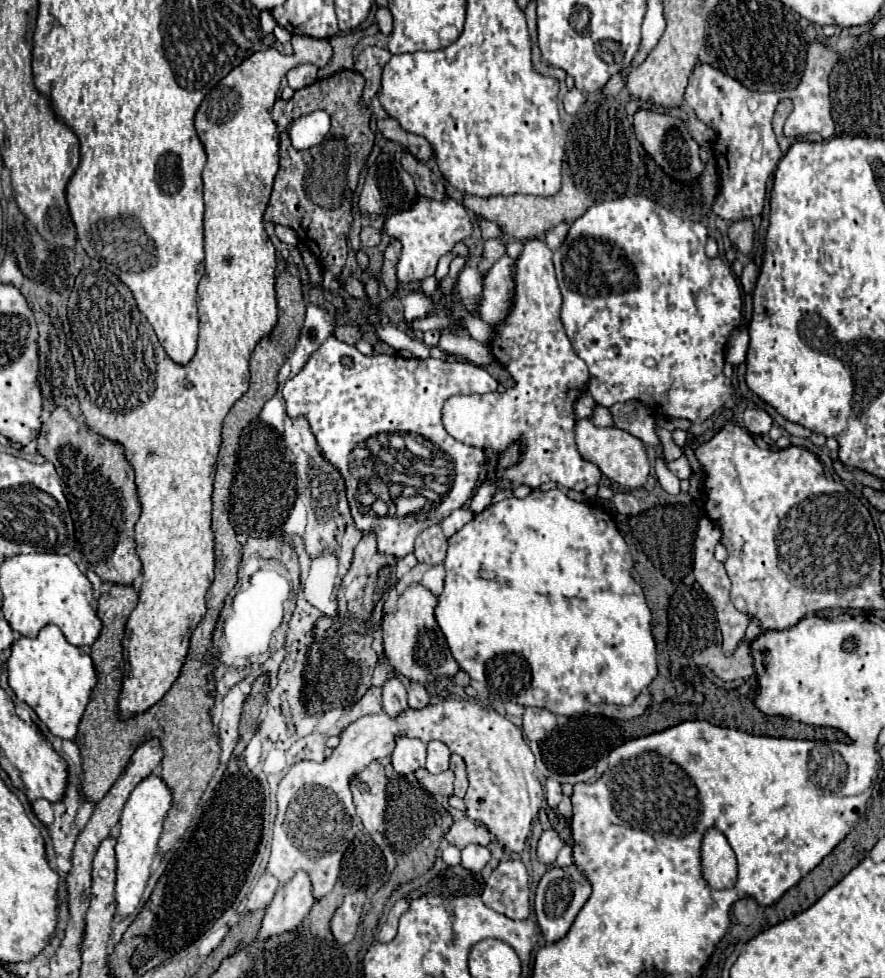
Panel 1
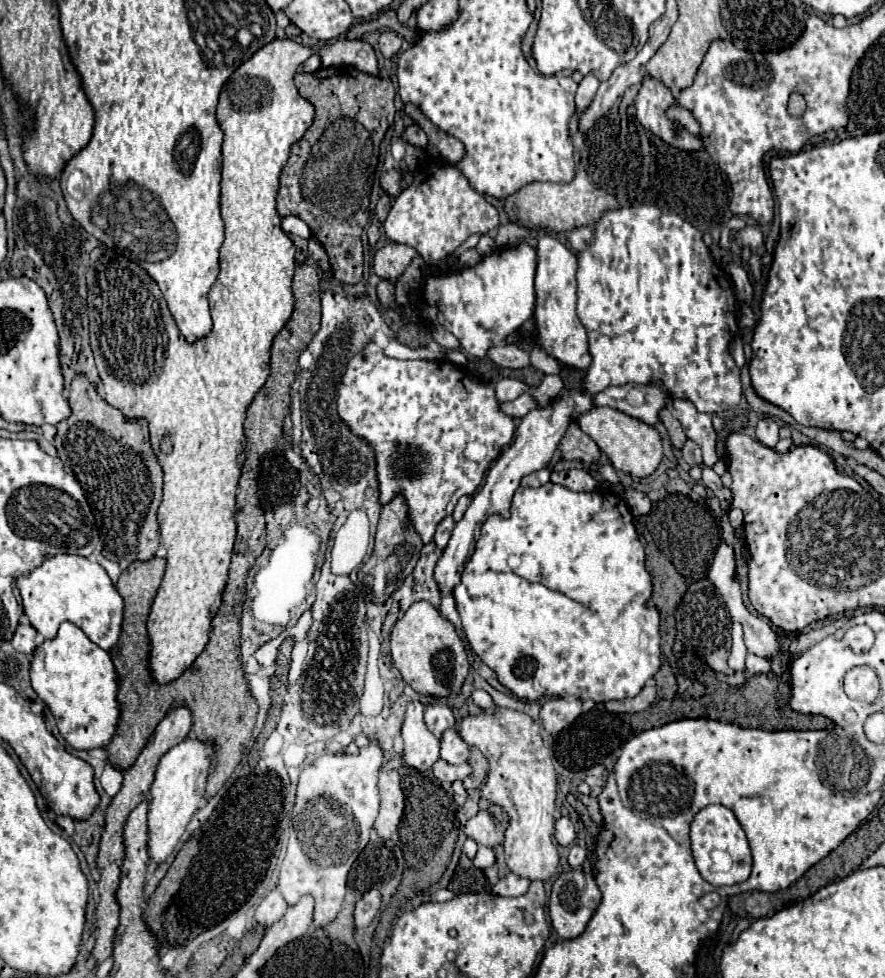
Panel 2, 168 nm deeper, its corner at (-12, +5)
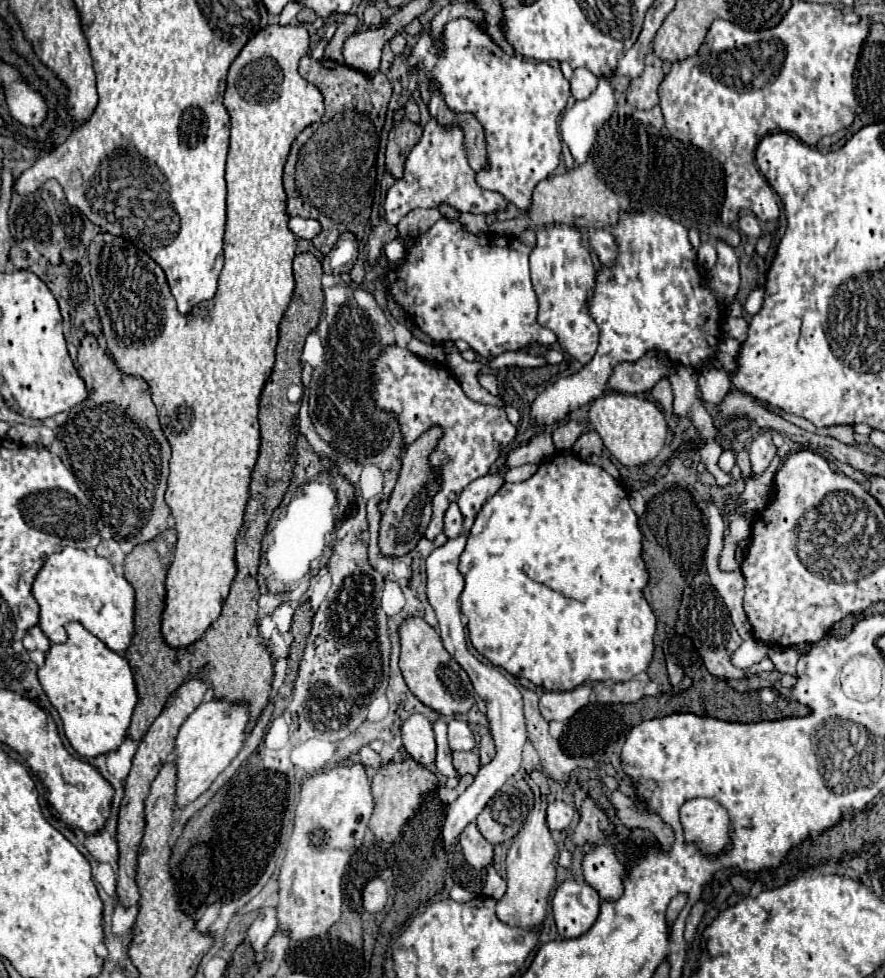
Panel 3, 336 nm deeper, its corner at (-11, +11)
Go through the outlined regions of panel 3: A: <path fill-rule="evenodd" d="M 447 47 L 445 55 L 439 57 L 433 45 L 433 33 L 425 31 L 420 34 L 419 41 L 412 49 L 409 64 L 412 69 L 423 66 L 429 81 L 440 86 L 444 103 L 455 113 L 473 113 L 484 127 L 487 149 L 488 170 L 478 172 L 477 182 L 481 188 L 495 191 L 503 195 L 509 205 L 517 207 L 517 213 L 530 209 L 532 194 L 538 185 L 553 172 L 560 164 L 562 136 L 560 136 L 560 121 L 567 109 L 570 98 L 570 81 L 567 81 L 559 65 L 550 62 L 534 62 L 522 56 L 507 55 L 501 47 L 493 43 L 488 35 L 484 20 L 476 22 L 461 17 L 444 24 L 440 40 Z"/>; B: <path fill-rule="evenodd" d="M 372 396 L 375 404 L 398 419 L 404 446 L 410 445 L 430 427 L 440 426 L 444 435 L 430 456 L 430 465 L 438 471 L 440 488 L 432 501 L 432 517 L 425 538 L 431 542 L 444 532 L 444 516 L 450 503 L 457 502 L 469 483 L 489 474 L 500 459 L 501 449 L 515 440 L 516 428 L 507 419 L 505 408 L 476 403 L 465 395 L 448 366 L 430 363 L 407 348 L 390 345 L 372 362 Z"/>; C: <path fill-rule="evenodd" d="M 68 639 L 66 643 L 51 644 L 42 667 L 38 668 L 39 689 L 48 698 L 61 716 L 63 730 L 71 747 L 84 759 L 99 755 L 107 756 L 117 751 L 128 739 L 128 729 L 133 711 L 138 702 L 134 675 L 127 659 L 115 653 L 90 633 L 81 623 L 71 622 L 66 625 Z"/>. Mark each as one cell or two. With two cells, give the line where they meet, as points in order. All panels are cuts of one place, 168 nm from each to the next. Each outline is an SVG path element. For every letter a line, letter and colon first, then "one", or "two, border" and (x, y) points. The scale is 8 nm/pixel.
A: one
B: one
C: one

